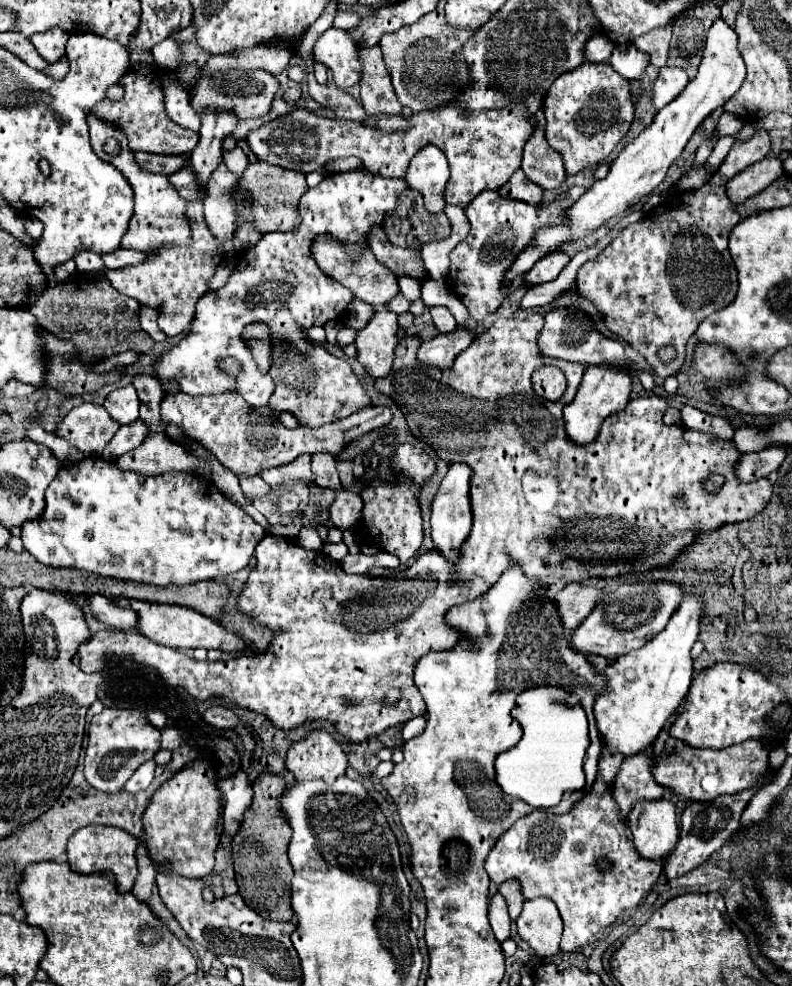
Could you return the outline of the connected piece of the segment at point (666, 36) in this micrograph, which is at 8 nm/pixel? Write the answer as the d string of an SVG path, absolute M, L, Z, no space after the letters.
M673 25L657 27L637 39L633 39L633 45L639 51L645 51L651 55L651 65L655 67L665 67L667 63L667 53L669 53L669 39L672 37Z

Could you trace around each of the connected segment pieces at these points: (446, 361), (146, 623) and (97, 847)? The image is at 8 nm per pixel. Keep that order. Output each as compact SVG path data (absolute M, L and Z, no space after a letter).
M455 329L449 335L437 335L425 341L417 351L417 361L437 369L449 369L455 357L471 345L473 337L467 329Z
M117 601L121 607L131 607L133 611L139 613L139 631L149 637L151 641L155 641L157 645L165 645L165 647L173 647L173 649L219 649L219 651L243 651L245 649L245 641L227 631L223 625L215 623L213 619L201 615L201 613L193 613L193 609L185 609L181 605L165 605L165 603L151 603L151 601Z
M87 825L69 839L67 857L69 857L69 865L73 871L85 873L85 869L89 869L91 873L97 873L97 871L113 873L117 877L117 891L129 893L133 889L133 883L137 877L137 859L135 859L137 845L139 845L139 841L133 835L125 833L123 829L103 827L103 825Z

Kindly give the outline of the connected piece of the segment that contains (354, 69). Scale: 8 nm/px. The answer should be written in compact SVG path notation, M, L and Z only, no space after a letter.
M331 27L317 39L313 59L327 61L337 87L351 89L361 77L361 63L357 61L355 49L357 45L353 45L353 39L347 35L347 31Z

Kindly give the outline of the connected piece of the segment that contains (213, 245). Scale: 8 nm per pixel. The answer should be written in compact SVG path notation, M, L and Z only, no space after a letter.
M189 203L187 211L185 211L185 217L187 217L187 223L189 223L189 229L191 229L191 235L193 235L193 241L189 245L161 243L147 255L147 257L153 257L153 259L147 259L147 261L143 261L139 265L131 265L131 267L107 269L105 271L105 277L109 279L109 283L119 293L123 293L123 295L127 295L131 299L137 299L141 305L147 305L147 307L153 307L153 309L159 311L159 327L165 331L167 337L175 337L175 335L187 331L189 323L193 321L195 303L197 303L197 299L201 295L205 295L209 291L207 281L215 275L215 269L223 259L223 249L221 249L219 241L213 237L213 233L209 231L209 227L207 227L207 221L205 221L205 215L203 215L203 205L201 203Z

